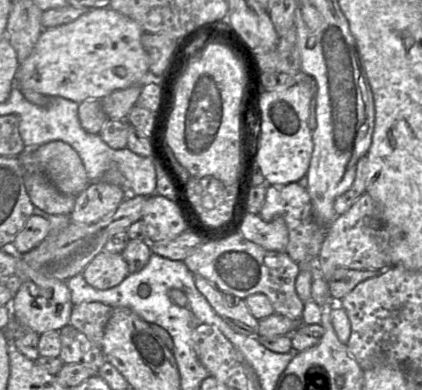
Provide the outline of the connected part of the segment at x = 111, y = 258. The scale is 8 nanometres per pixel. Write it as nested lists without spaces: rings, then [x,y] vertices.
[[[101,251],[81,274],[93,288],[106,290],[119,285],[129,275],[129,271],[121,254]]]

